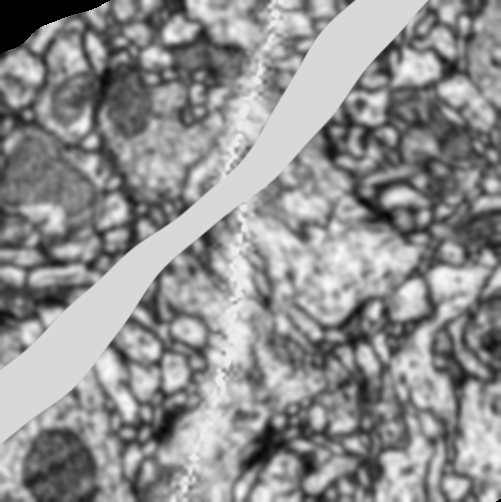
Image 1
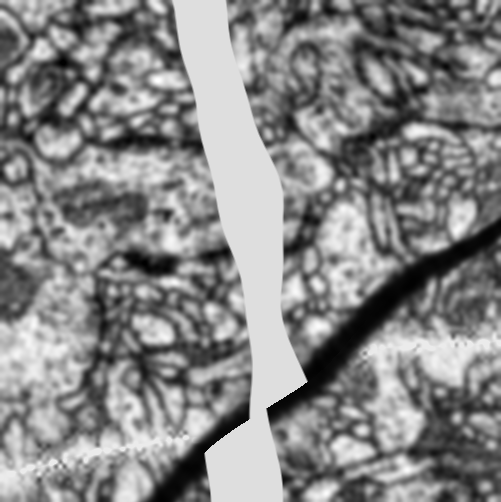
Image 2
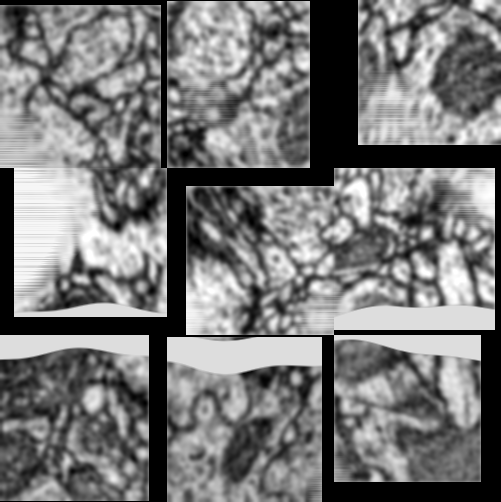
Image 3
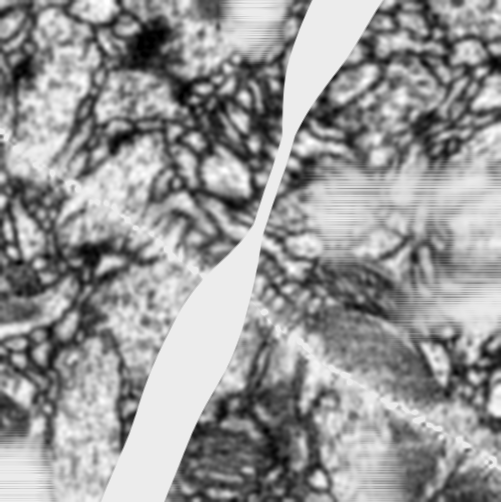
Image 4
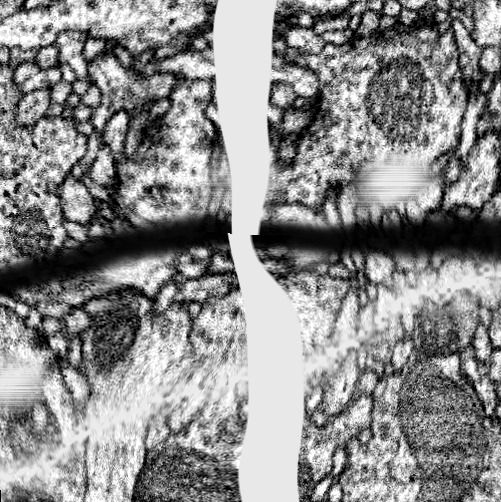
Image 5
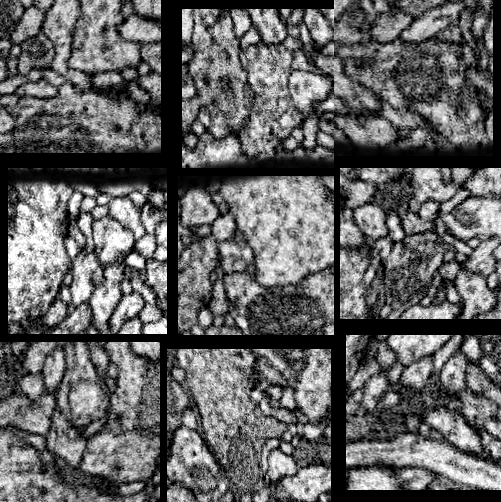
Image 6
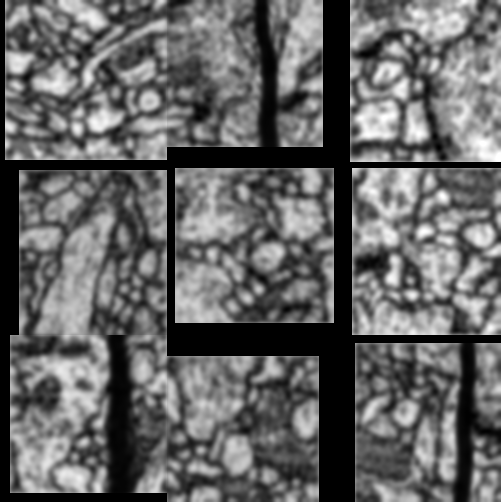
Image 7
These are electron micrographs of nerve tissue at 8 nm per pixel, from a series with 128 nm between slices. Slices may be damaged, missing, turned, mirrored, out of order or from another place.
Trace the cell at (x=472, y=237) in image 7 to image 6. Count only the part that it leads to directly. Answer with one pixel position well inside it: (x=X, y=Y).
(x=425, y=28)

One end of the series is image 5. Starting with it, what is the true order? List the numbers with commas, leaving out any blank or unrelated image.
5, 4, 3, 1, 6, 2, 7

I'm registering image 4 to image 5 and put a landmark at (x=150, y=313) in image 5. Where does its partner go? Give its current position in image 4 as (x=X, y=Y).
(x=72, y=326)

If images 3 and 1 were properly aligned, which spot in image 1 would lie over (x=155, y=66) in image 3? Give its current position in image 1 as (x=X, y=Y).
(x=342, y=458)

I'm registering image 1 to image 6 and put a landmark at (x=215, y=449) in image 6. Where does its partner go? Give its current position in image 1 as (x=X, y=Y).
(x=96, y=119)

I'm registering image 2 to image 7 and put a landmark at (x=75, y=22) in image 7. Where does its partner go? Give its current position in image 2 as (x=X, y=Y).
(x=81, y=27)

